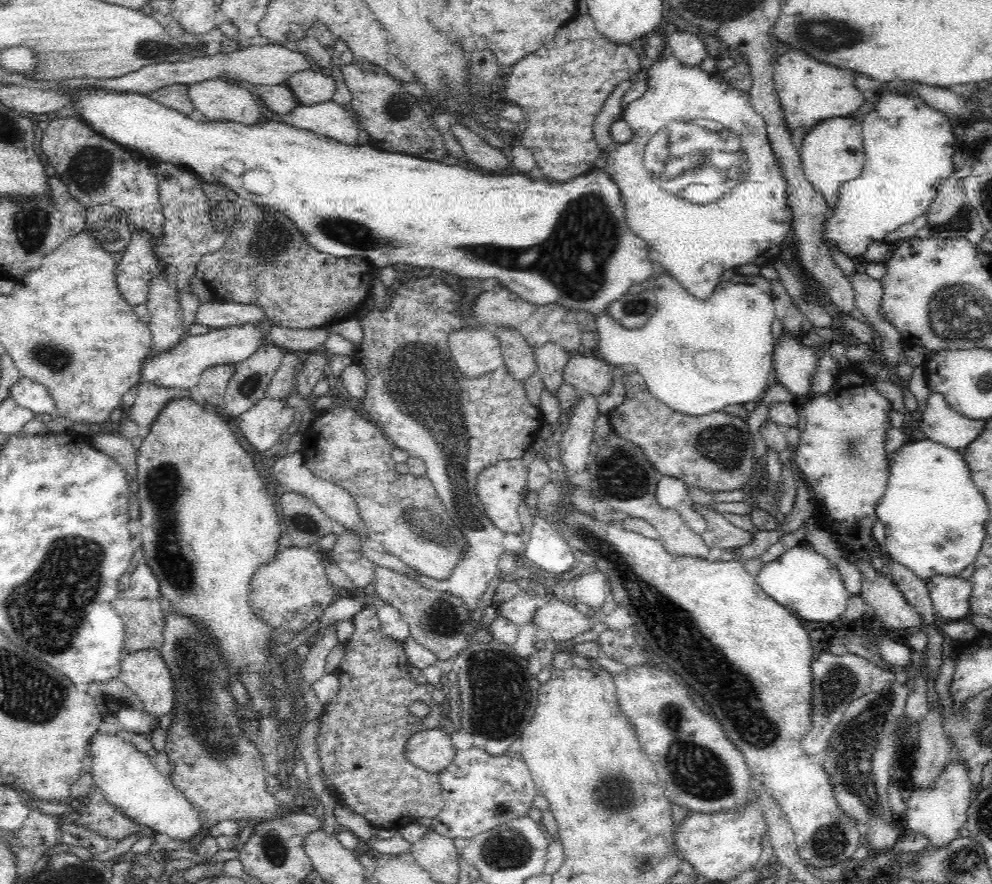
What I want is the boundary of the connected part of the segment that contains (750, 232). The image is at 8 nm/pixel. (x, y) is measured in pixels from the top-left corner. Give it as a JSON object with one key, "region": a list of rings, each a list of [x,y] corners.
{"region":[[[667,44],[660,57],[647,72],[646,92],[631,102],[622,112],[622,120],[626,121],[632,129],[632,140],[624,144],[616,143],[608,148],[607,166],[604,170],[620,189],[620,195],[624,201],[624,215],[626,215],[626,222],[630,230],[634,234],[638,234],[642,240],[646,240],[652,250],[658,252],[658,258],[660,258],[658,262],[668,270],[670,276],[674,276],[686,288],[688,294],[692,294],[696,299],[706,301],[716,291],[716,286],[720,284],[720,278],[726,270],[748,264],[756,265],[762,269],[770,265],[774,258],[780,256],[782,242],[791,229],[791,213],[787,205],[787,184],[781,175],[781,168],[769,143],[766,123],[763,116],[760,116],[751,105],[749,93],[730,87],[719,76],[704,72],[698,65],[682,66]]]}

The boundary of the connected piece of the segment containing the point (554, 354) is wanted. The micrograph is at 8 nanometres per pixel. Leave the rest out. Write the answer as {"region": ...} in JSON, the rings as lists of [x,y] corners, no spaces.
{"region":[[[548,342],[533,351],[536,369],[543,387],[550,392],[558,392],[562,386],[564,366],[570,356],[557,343]]]}

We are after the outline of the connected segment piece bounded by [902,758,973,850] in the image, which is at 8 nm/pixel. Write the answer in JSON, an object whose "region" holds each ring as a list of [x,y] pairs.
{"region":[[[957,758],[945,767],[939,778],[936,778],[936,785],[932,789],[918,789],[909,794],[906,801],[908,810],[902,818],[906,820],[910,832],[922,834],[930,840],[926,849],[944,848],[959,836],[958,831],[965,826],[967,811],[973,801],[970,799],[972,785],[966,763]]]}

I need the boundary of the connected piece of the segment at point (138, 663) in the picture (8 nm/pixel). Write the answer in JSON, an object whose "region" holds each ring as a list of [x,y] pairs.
{"region":[[[159,649],[124,655],[120,660],[118,678],[140,697],[152,718],[172,712],[174,681]]]}

